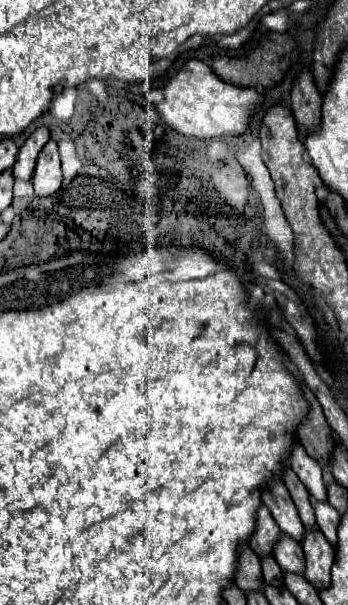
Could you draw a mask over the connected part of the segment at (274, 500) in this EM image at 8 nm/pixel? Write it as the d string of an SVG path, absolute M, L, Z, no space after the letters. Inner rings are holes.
M276 481L276 485L270 491L262 493L262 501L270 509L274 521L278 523L278 527L288 537L292 537L296 541L302 541L302 533L306 529L304 529L304 525L302 525L302 521L298 517L294 501L288 495L288 489L280 481Z

